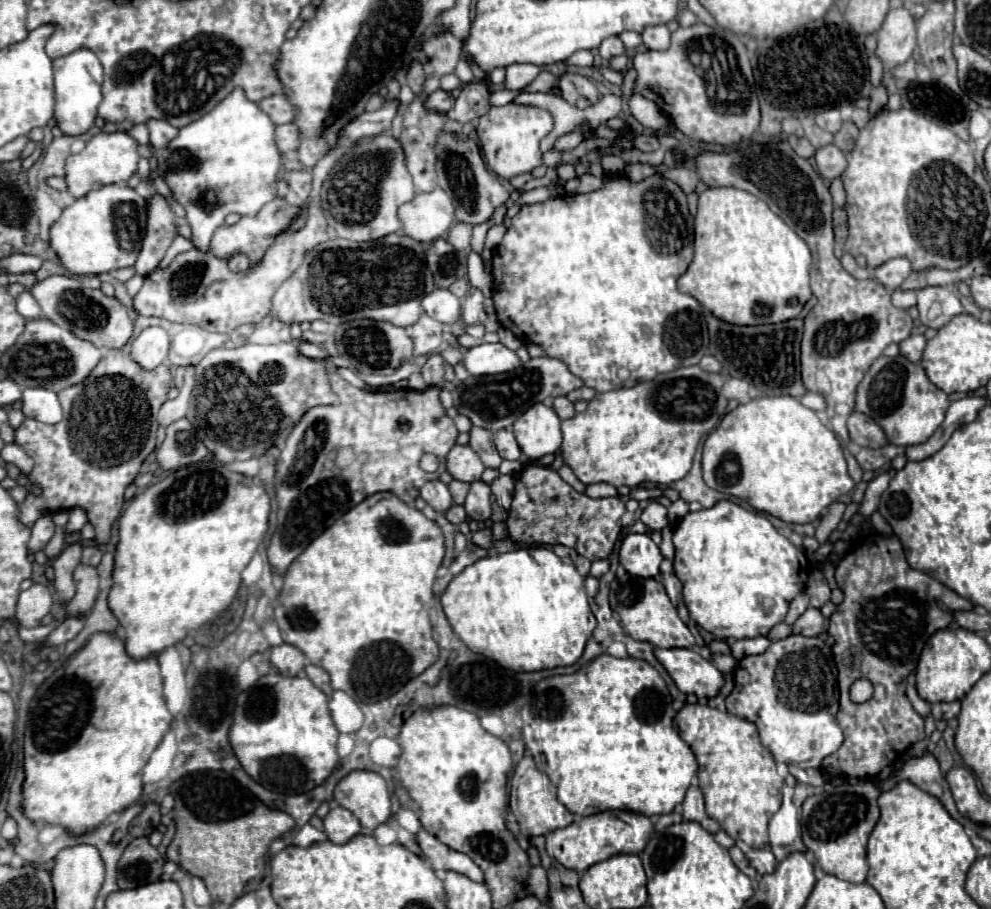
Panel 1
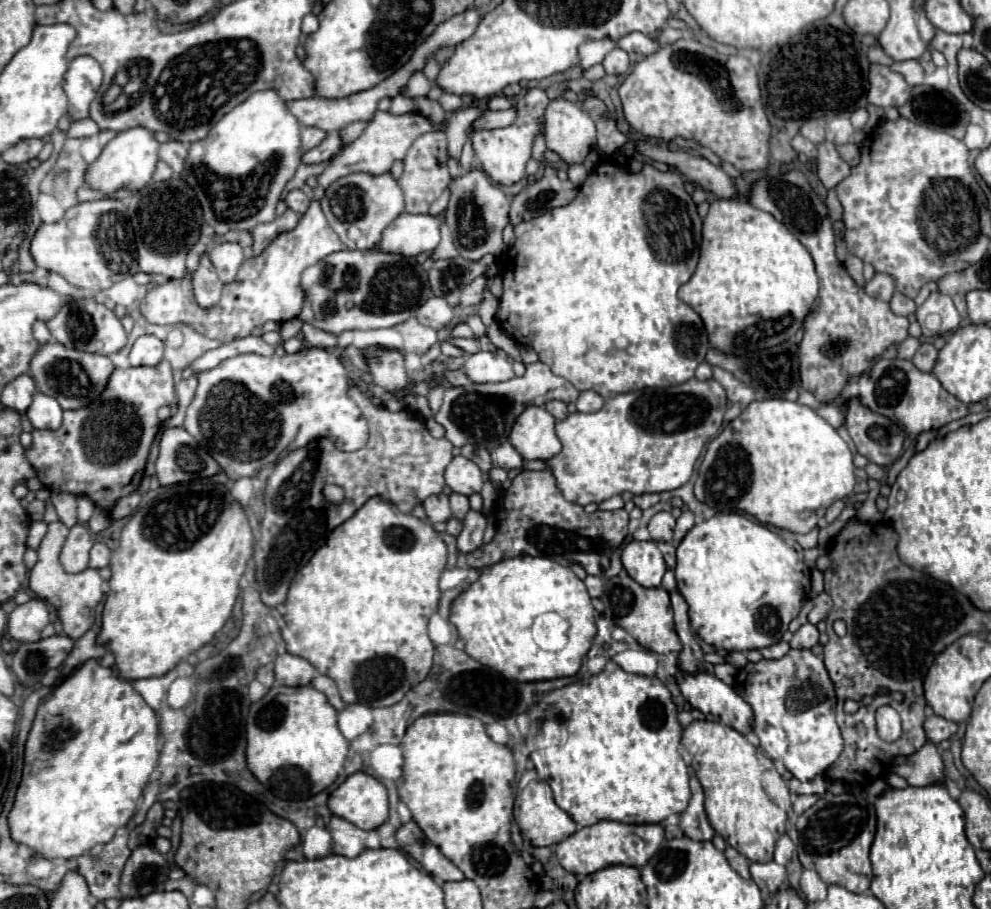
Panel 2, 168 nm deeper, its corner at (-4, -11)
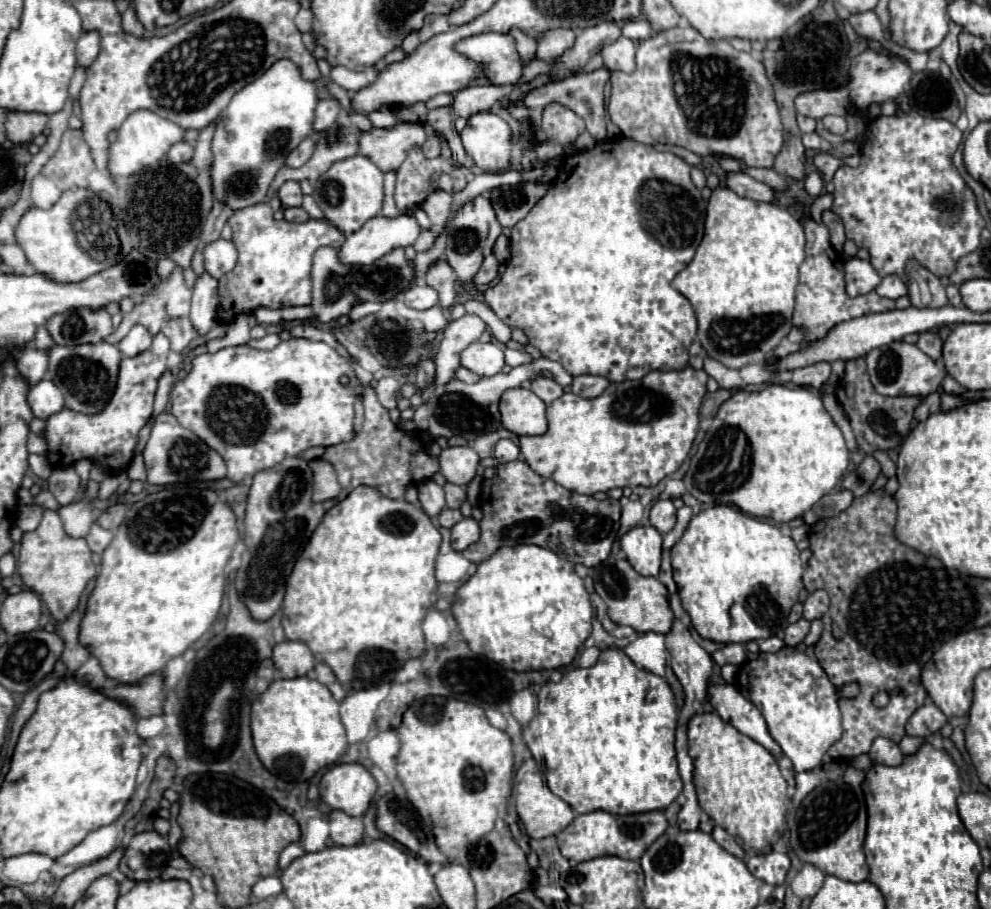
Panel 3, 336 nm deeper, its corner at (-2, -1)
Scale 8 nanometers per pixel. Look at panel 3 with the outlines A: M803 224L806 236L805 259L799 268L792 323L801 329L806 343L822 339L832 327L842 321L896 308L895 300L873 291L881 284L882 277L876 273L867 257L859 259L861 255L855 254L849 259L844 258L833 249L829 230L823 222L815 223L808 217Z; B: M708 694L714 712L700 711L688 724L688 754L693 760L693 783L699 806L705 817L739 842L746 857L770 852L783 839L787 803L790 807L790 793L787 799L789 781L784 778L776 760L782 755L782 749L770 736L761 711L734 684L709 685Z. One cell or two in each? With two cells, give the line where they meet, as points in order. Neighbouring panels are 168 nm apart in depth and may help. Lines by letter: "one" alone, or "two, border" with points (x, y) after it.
A: two, border (844, 258), (844, 291), (852, 297), (864, 294), (870, 290), (872, 291)
B: two, border (714, 712), (761, 744), (776, 758)

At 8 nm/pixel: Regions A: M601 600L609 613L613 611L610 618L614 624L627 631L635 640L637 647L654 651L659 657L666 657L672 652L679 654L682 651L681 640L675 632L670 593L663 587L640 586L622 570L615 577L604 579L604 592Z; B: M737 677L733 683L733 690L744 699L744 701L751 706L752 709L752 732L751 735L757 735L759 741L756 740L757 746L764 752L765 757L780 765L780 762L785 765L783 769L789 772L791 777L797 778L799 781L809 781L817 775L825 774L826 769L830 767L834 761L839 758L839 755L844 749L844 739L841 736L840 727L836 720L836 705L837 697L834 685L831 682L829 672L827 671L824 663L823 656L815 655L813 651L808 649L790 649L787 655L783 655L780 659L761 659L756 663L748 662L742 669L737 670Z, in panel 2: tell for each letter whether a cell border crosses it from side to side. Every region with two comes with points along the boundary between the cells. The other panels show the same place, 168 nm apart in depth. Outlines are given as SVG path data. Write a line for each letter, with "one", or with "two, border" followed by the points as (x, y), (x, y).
A: one
B: one

